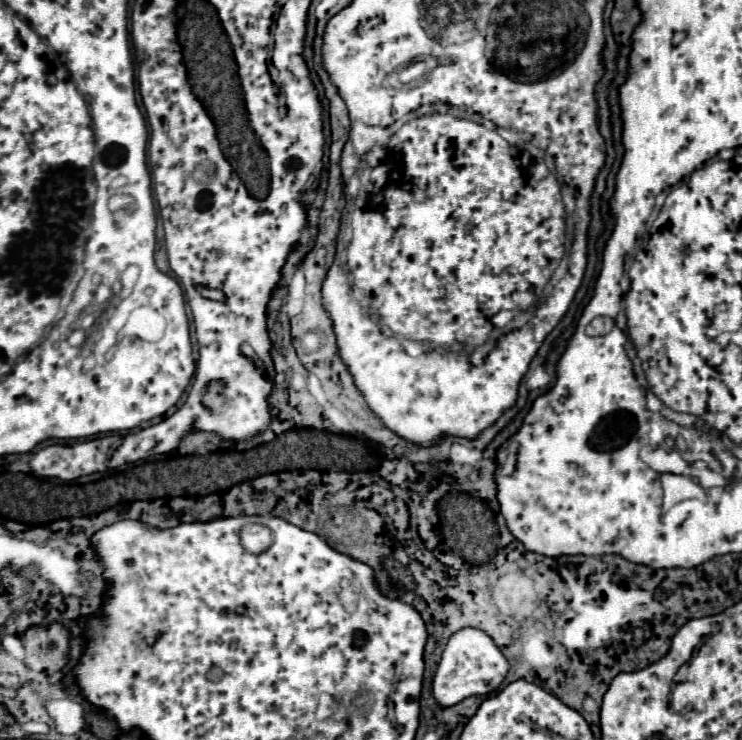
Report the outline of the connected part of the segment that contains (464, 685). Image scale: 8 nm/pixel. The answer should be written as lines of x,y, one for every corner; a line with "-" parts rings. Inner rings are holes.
477,628
459,630
457,634
453,634
453,638
449,638
443,650
439,668
433,678
433,696
441,706
451,706
467,696
489,694
499,688
499,684
507,676
507,670
509,670
507,658
485,632

